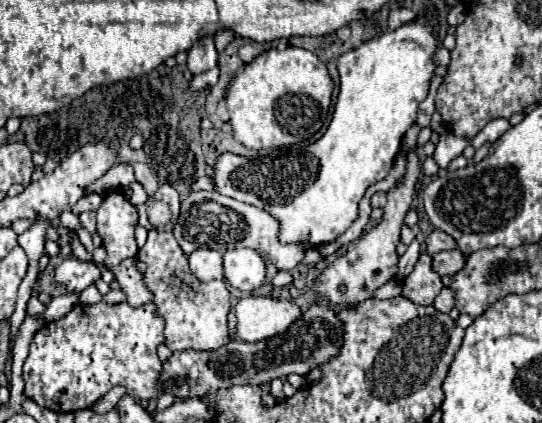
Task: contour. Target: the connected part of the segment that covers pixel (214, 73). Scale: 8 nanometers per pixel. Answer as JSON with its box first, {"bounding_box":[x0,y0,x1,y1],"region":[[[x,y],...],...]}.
{"bounding_box":[190,66,219,91],"region":[[[215,66],[210,69],[210,71],[206,71],[206,73],[200,73],[200,75],[194,75],[192,77],[192,81],[190,81],[190,87],[194,89],[194,91],[198,91],[198,89],[206,89],[206,87],[212,87],[212,85],[216,85],[216,81],[219,78],[219,67]]]}

